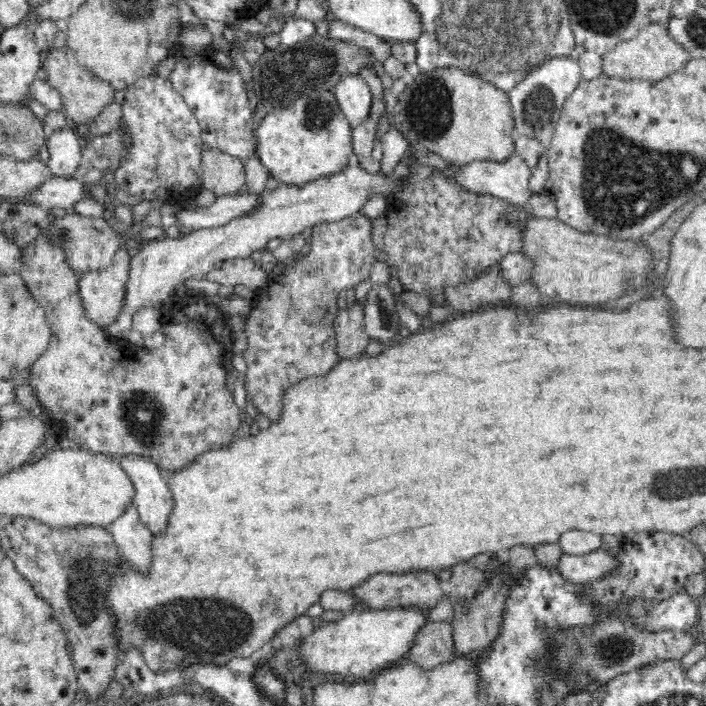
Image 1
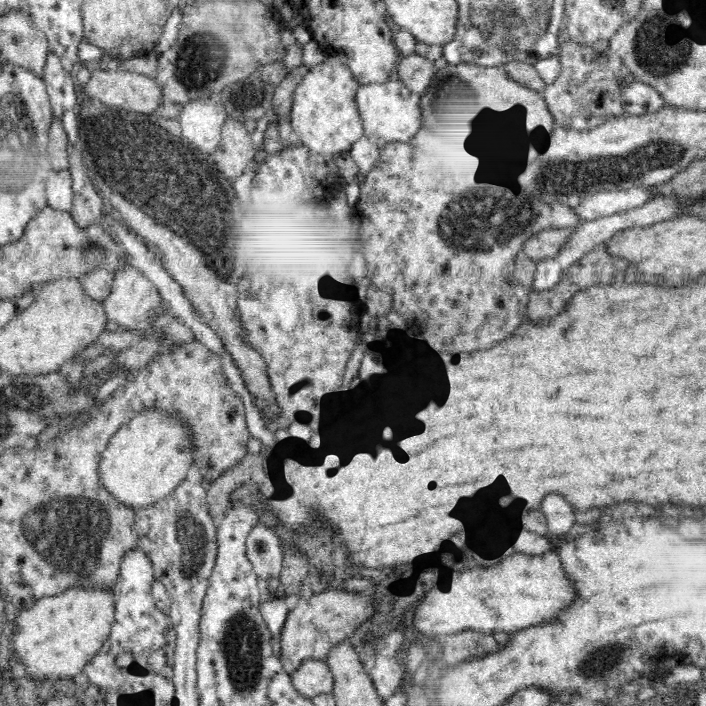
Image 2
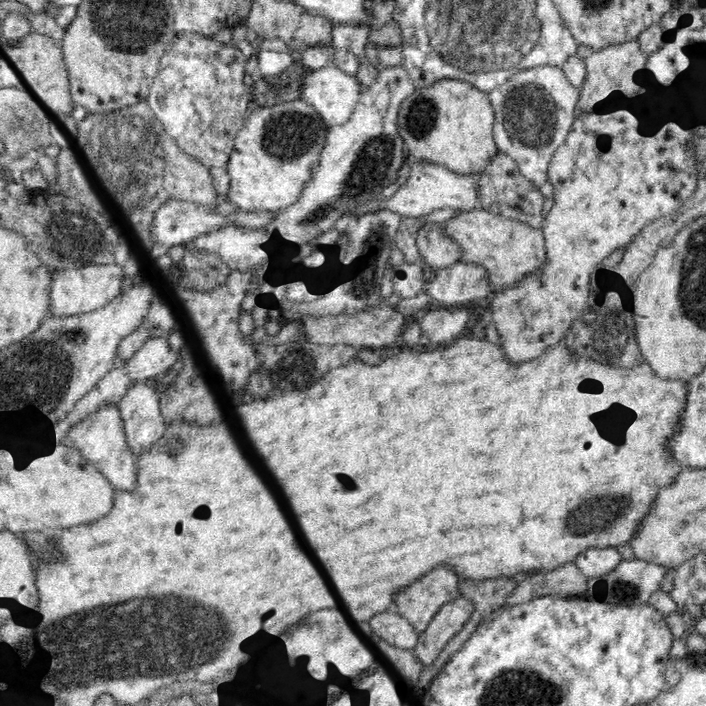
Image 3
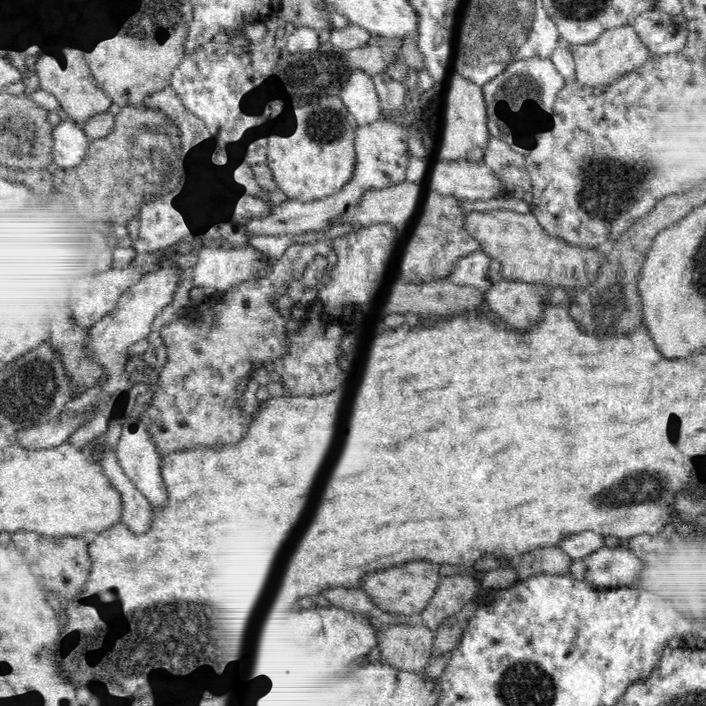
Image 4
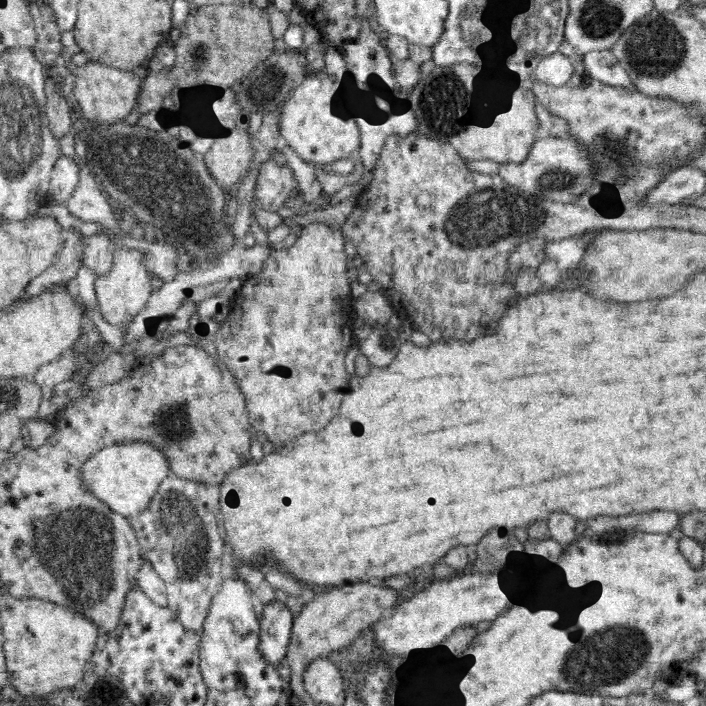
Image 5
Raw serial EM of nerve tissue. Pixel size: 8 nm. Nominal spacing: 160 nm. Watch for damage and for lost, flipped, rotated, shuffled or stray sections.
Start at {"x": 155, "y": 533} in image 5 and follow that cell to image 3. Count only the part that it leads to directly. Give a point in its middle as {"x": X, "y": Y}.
{"x": 141, "y": 409}

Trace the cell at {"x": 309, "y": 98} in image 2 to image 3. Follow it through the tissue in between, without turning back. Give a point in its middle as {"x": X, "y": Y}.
{"x": 278, "y": 149}

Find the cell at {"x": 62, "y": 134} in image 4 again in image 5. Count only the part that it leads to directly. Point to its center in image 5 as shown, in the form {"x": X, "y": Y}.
{"x": 65, "y": 177}

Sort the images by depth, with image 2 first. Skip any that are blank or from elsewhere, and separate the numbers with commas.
2, 5, 1, 4, 3

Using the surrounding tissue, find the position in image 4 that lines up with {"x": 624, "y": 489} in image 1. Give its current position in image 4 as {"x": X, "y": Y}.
{"x": 615, "y": 486}

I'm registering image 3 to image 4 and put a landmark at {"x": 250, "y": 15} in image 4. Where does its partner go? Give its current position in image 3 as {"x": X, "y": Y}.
{"x": 227, "y": 20}

